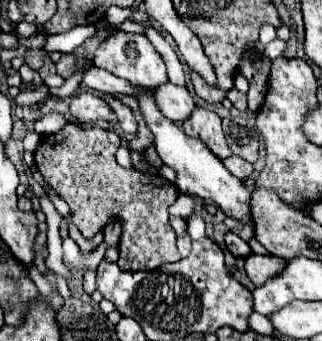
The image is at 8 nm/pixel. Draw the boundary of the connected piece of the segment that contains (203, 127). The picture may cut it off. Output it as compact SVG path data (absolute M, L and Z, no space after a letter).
M195 107L193 113L189 115L189 119L183 123L183 131L205 141L205 145L219 159L225 159L231 155L231 149L225 141L223 129L221 129L221 117L217 113L209 111L205 107Z

